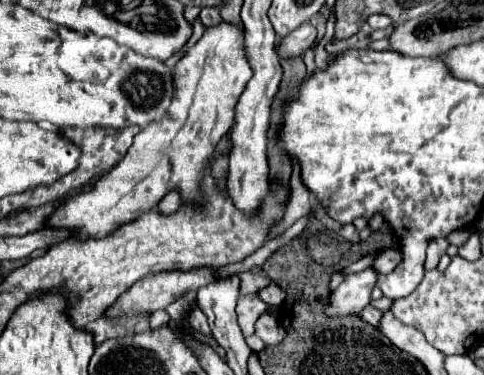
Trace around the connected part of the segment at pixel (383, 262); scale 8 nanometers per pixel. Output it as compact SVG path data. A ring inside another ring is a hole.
M392 246L392 248L386 248L386 250L374 260L372 266L376 268L376 272L380 272L380 274L388 274L388 272L392 272L400 262L402 262L400 246Z

